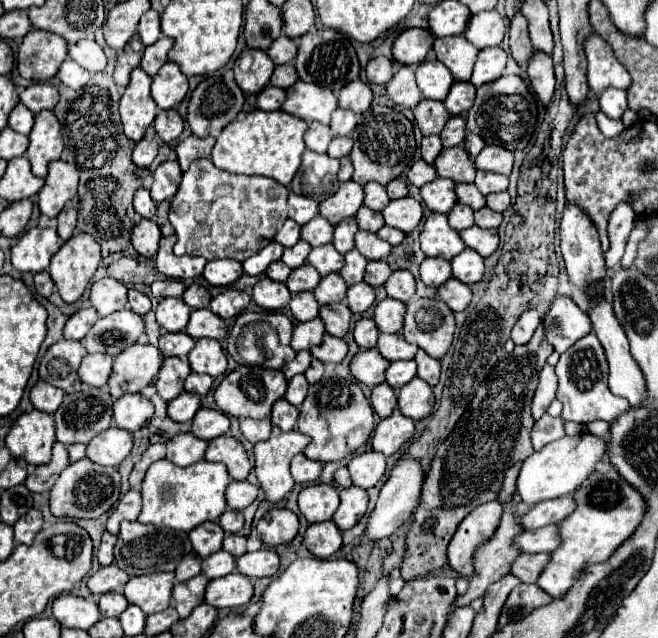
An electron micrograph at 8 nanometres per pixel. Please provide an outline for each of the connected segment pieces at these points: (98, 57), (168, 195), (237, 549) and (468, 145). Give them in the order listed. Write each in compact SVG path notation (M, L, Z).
M82 39L74 45L68 45L68 55L92 73L102 71L106 67L106 55L104 55L102 47L96 41Z
M166 161L158 165L158 169L154 171L154 185L150 189L152 199L156 203L164 199L172 199L174 193L178 191L180 181L182 181L182 171L180 171L178 161Z
M236 533L226 535L224 543L222 543L222 549L226 549L228 553L232 553L234 557L240 557L240 555L246 553L246 537L236 535Z
M468 133L468 135L466 135L466 139L464 139L464 149L468 151L468 155L470 155L472 159L482 151L482 147L484 147L484 141L482 141L478 135L474 135L474 133Z

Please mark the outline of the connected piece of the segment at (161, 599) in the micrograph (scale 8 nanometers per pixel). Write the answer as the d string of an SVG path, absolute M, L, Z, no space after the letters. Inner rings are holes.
M150 573L132 577L126 583L124 595L128 603L138 605L146 615L152 615L170 607L172 587L174 587L174 573Z

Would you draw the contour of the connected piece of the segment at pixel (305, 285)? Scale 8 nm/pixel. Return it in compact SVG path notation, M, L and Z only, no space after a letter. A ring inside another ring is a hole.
M304 263L302 267L294 269L286 281L290 293L302 293L302 291L314 291L314 287L320 283L320 275L310 263Z

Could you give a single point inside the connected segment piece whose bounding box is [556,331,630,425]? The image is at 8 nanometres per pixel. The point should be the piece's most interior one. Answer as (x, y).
(582, 387)

